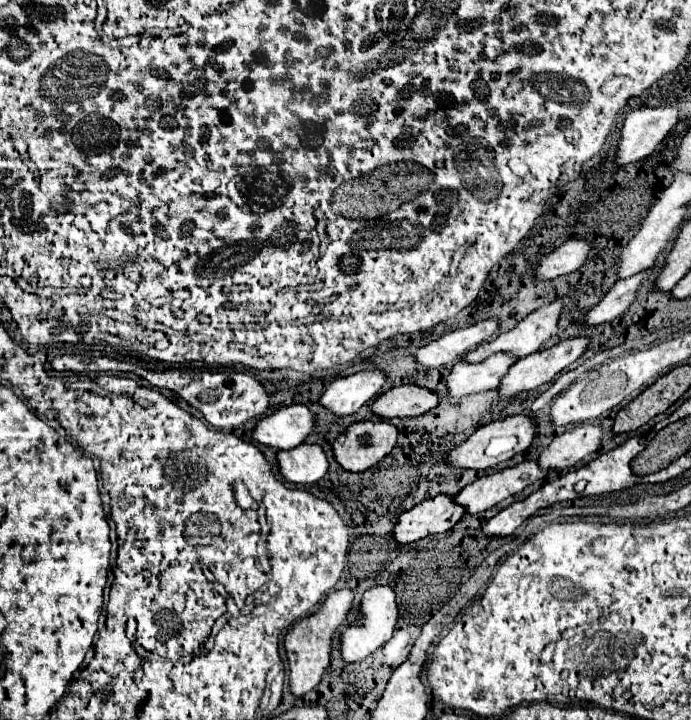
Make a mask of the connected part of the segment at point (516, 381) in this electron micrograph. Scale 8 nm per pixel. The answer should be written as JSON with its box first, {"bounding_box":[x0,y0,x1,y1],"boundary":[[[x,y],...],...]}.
{"bounding_box":[500,337,592,397],"boundary":[[[570,337],[554,347],[518,359],[500,383],[500,395],[514,397],[522,391],[550,383],[560,371],[578,361],[592,345],[592,337]]]}

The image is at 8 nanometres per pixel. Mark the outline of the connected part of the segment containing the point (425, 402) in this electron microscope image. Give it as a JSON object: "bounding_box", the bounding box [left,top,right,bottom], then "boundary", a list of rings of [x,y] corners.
{"bounding_box":[372,385,440,419],"boundary":[[[400,385],[382,393],[372,405],[372,411],[386,419],[418,417],[434,409],[438,403],[440,403],[440,397],[436,391],[430,391],[418,385]]]}

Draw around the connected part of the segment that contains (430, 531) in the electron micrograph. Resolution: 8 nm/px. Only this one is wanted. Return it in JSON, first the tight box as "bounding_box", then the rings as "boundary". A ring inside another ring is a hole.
{"bounding_box":[394,495,464,545],"boundary":[[[436,495],[404,511],[394,527],[394,539],[400,545],[418,541],[422,537],[444,533],[464,517],[464,509],[452,495]]]}

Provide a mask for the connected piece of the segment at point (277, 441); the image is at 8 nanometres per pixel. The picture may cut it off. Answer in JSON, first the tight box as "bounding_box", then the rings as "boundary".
{"bounding_box":[252,405,316,449],"boundary":[[[288,405],[270,417],[258,421],[252,437],[274,449],[294,449],[316,427],[314,413],[308,405]]]}

